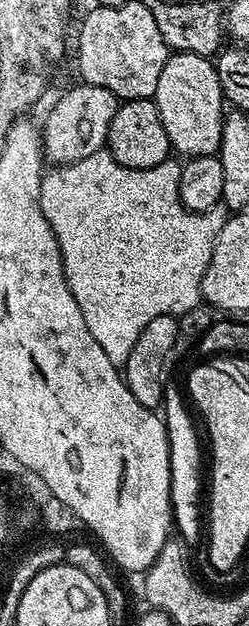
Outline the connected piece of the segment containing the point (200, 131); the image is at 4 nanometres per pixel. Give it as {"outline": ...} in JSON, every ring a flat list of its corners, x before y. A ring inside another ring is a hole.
{"outline":[[171,53,170,58,160,72,160,80,156,80,156,92,153,100,160,112,160,120,164,123,164,132,168,132,168,140,175,155,183,154,182,158,186,160,217,155,222,139,224,99,218,67,207,55]]}

